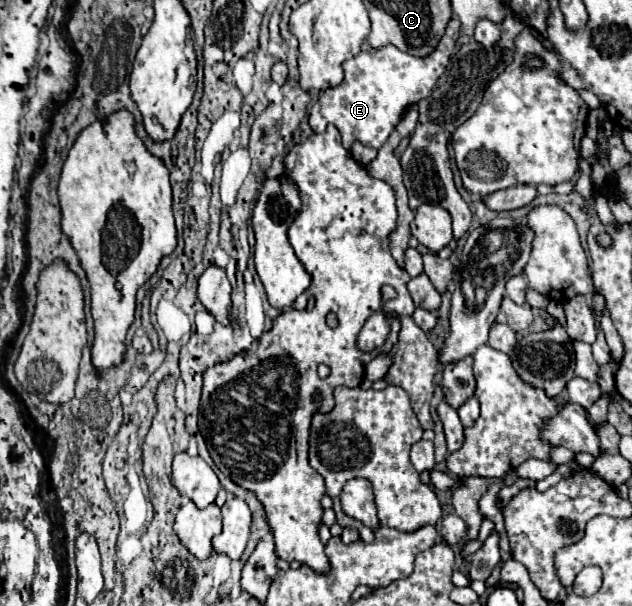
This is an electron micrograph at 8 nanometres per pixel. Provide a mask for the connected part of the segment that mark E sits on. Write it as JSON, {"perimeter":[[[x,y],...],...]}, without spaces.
{"perimeter":[[[452,16],[446,24],[446,34],[440,38],[436,50],[424,58],[408,56],[392,44],[386,44],[378,50],[362,50],[360,54],[342,64],[344,80],[336,88],[326,88],[320,94],[318,102],[312,106],[308,114],[310,128],[314,132],[324,132],[328,124],[334,124],[342,134],[344,148],[348,150],[356,140],[368,148],[380,148],[388,140],[392,128],[396,128],[396,124],[404,116],[406,108],[432,94],[438,78],[450,64],[450,54],[456,46],[458,36],[460,20]]]}

